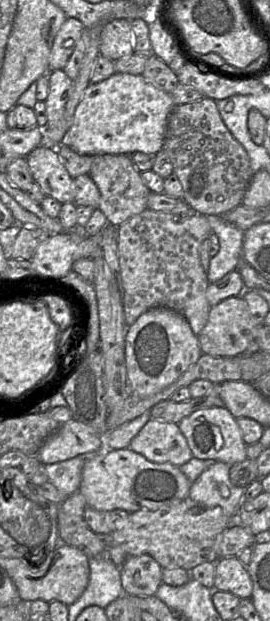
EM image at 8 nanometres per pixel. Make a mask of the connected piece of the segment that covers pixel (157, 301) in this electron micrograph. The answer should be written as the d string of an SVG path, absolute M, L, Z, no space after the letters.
M149 208L117 227L118 259L123 285L122 304L127 326L133 325L140 315L152 308L168 308L182 314L196 335L202 331L211 306L206 298L210 282L200 263L199 247L211 233L213 230L205 215L195 213L187 220L177 222L172 213Z

